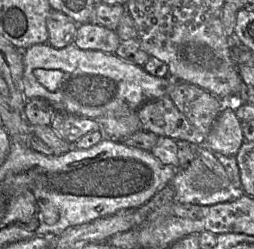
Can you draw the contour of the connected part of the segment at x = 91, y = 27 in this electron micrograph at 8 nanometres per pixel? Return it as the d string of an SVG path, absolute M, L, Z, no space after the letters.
M88 22L78 25L73 44L82 50L115 54L121 42L115 30Z

